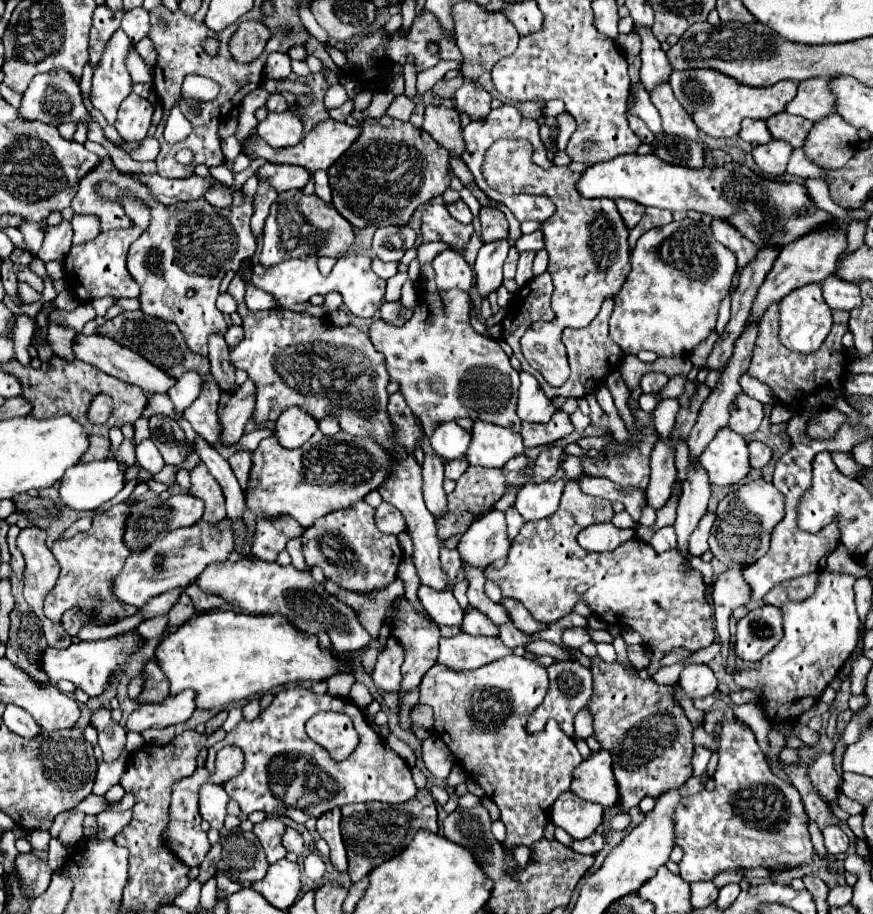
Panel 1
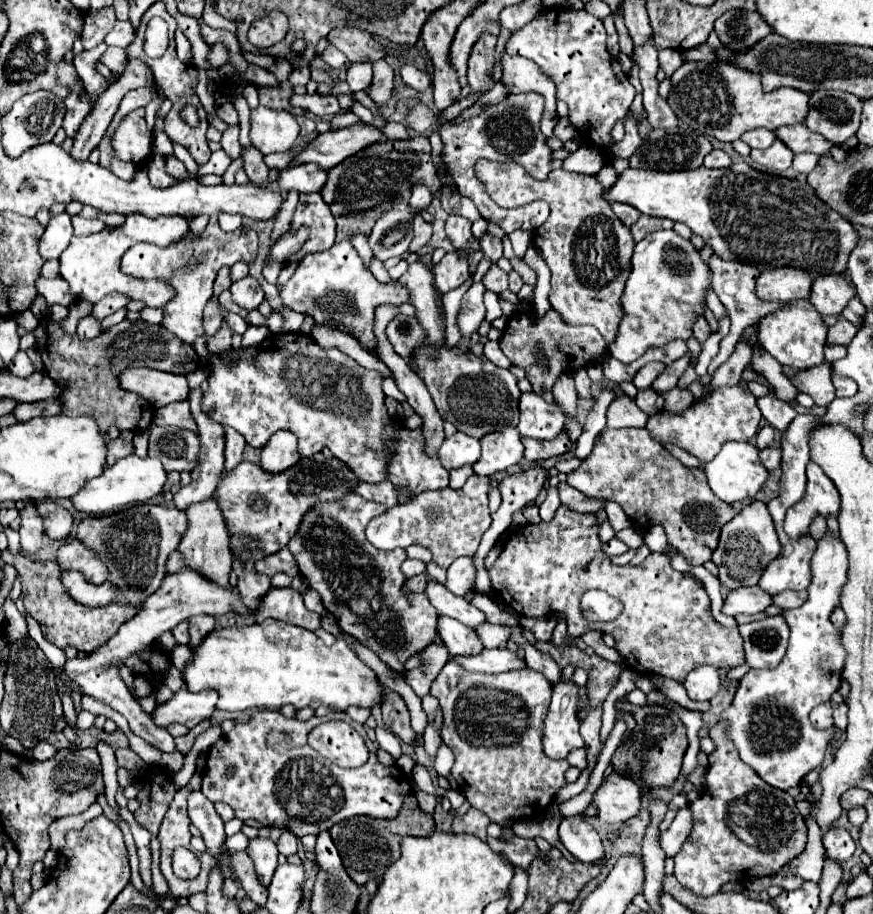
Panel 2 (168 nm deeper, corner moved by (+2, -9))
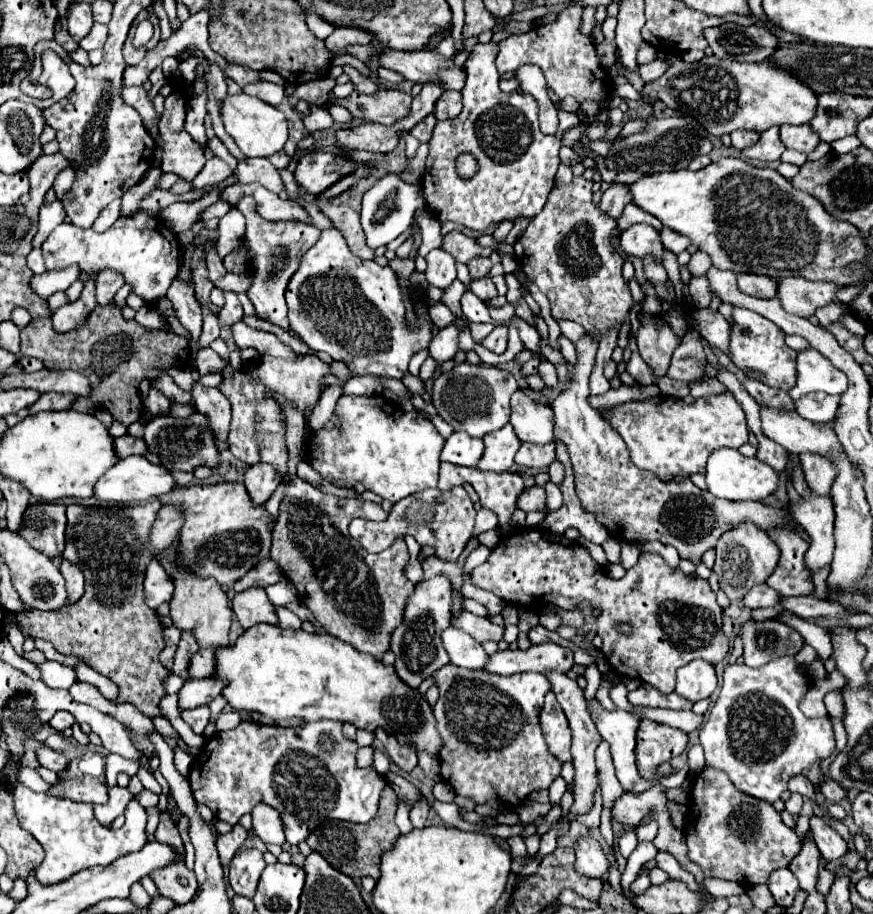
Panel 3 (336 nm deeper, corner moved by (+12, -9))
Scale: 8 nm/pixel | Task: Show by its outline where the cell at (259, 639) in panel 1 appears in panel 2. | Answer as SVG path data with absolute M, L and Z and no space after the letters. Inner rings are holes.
M264 620L262 624L252 626L234 626L234 628L216 628L212 630L194 650L192 658L186 662L182 670L182 680L186 690L216 690L218 704L216 710L236 712L248 708L268 708L278 710L286 704L294 704L298 710L304 706L334 706L336 710L346 710L348 706L374 706L382 698L382 686L376 680L372 668L368 668L342 638L338 638L332 646L326 646L314 632L278 622Z

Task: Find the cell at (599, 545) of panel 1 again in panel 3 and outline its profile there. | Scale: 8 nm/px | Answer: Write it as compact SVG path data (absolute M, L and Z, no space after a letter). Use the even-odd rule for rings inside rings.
M608 538L608 540L602 544L602 548L604 548L610 564L620 564L620 542L616 542L614 538Z

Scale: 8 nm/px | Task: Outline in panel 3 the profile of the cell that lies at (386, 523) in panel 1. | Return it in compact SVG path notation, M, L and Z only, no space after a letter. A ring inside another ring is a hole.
M456 486L448 492L442 492L438 488L428 488L424 492L412 494L408 498L402 498L400 502L396 502L388 520L384 520L384 522L352 520L350 536L356 542L360 542L360 546L364 550L382 552L388 546L392 546L396 536L410 534L416 538L416 542L420 546L434 546L438 558L454 562L462 554L466 542L472 536L474 518L476 518L476 508L474 508L468 492L462 486Z

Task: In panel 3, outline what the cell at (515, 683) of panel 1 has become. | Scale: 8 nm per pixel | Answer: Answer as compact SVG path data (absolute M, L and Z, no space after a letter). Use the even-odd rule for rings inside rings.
M448 664L440 668L434 678L440 688L434 716L438 720L440 736L444 738L444 748L440 750L442 778L454 788L456 794L474 798L476 804L498 800L508 806L518 806L518 802L522 802L530 792L548 788L560 776L562 762L550 754L540 730L540 708L546 692L550 690L550 682L544 674L528 672L496 676L486 670L466 670Z

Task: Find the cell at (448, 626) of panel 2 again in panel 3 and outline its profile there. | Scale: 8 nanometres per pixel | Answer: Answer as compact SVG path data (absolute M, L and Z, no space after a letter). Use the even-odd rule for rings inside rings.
M450 626L442 634L442 642L454 666L482 670L488 662L488 654L484 652L484 648L476 640L472 640L468 634L464 634L464 630Z

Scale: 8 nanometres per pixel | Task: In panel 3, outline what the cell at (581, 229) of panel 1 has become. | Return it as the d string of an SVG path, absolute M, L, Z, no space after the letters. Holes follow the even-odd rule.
M576 176L570 184L556 182L552 194L548 196L546 208L532 218L524 234L514 244L514 258L520 270L532 284L538 286L542 294L546 294L552 316L556 320L572 320L582 324L588 332L596 334L596 340L600 340L610 328L622 326L622 322L630 316L632 306L632 294L622 276L622 256L612 248L610 242L612 228L612 218L592 204L592 182Z

